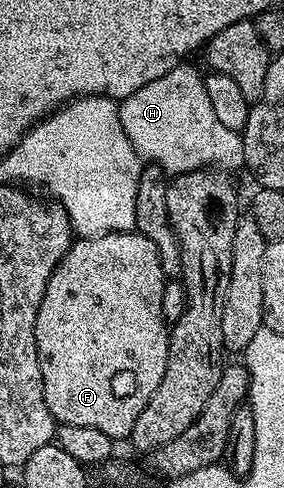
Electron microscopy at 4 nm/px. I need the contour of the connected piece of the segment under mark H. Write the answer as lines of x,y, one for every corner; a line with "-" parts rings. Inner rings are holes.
184,62
169,70
169,74
149,82
149,86
141,86
137,94
129,94
124,100
118,101
121,126
125,126
125,134
129,142
133,142
133,150
137,150
140,161
161,166
168,177
174,178
204,166
214,166
220,170
244,167
243,137
227,129
216,117
209,103
209,94
205,94
203,77
204,73
198,72
191,62

